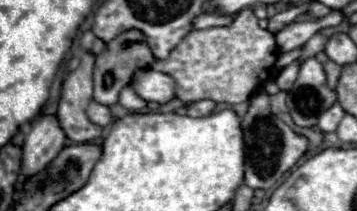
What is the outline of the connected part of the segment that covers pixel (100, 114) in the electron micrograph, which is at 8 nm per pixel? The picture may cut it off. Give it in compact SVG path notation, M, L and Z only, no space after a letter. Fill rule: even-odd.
M90 101L88 105L88 119L100 127L106 127L110 121L112 121L112 115L110 115L110 107L108 105L100 105L98 101Z

